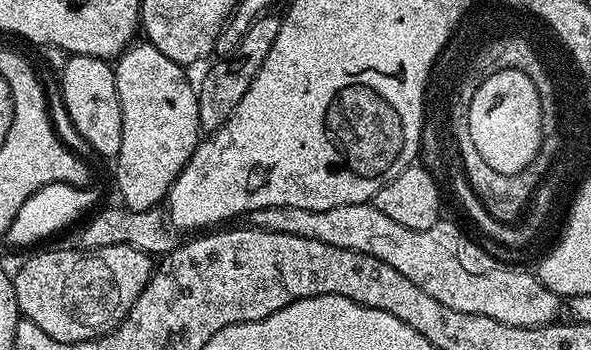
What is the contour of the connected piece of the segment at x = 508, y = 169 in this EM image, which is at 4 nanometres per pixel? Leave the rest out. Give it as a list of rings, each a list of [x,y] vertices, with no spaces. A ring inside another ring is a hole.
[[[517,67],[491,73],[474,93],[467,112],[467,138],[479,149],[479,157],[483,157],[491,169],[498,173],[519,173],[531,165],[542,141],[541,109],[539,93],[527,73]]]

